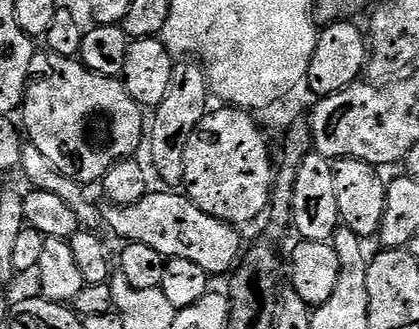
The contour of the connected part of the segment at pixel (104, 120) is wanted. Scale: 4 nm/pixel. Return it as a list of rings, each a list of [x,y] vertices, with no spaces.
[[[57,57],[51,58],[50,72],[47,75],[42,75],[33,80],[26,88],[26,100],[22,102],[20,108],[21,126],[24,128],[24,135],[29,142],[36,145],[36,149],[40,149],[40,153],[44,153],[44,157],[48,157],[48,161],[52,161],[52,165],[56,165],[56,169],[60,169],[60,173],[64,173],[64,177],[75,179],[76,182],[83,185],[89,183],[97,184],[102,178],[106,176],[106,170],[113,165],[119,163],[122,159],[129,159],[137,156],[139,153],[138,146],[143,146],[144,143],[144,123],[142,127],[142,115],[144,109],[138,102],[128,93],[125,82],[121,78],[113,79],[112,77],[104,77],[100,73],[92,73],[92,69],[85,67],[77,58],[59,59]]]

